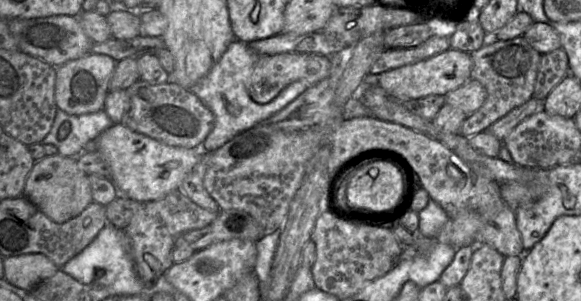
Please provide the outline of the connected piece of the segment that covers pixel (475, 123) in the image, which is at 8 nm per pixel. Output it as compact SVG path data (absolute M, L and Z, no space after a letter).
M523 36L483 45L470 53L473 61L471 79L479 81L487 92L483 105L463 121L457 134L470 138L486 131L493 123L533 97L541 55Z

